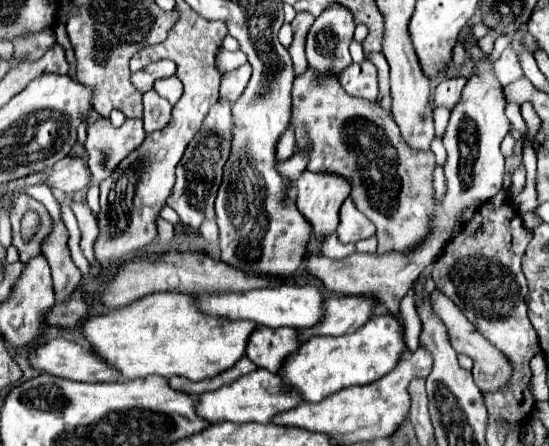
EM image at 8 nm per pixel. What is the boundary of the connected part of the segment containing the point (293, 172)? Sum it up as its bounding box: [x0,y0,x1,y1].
[277,150,307,184]

